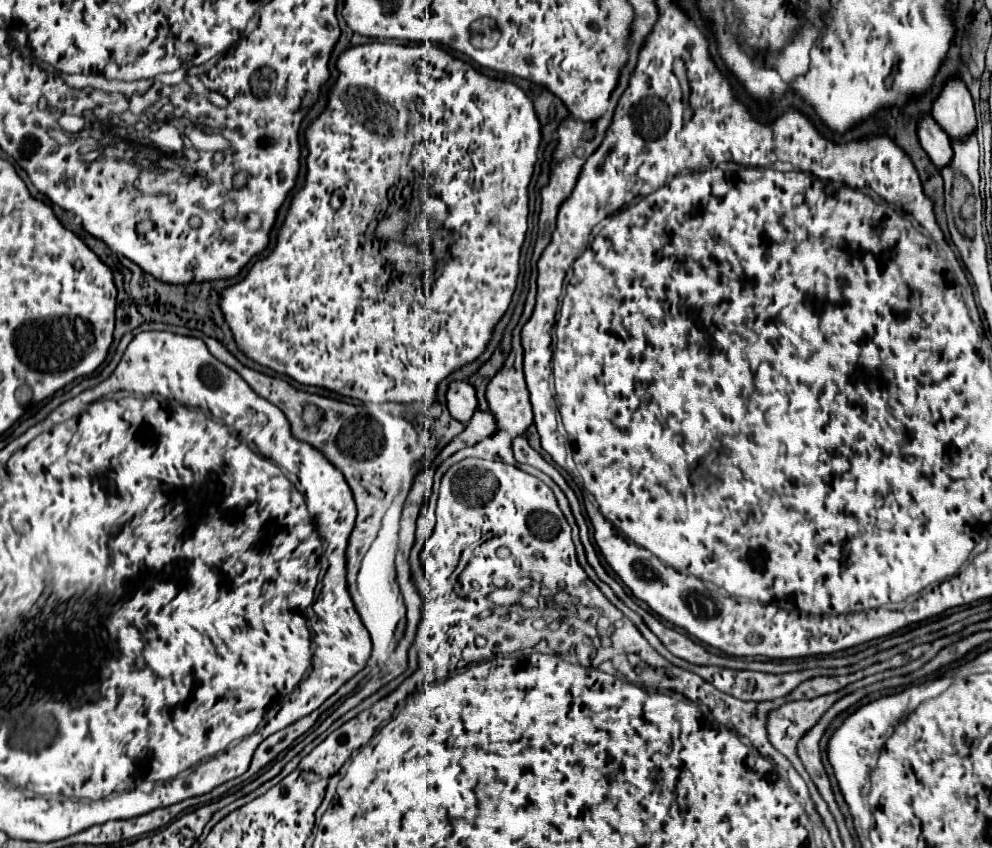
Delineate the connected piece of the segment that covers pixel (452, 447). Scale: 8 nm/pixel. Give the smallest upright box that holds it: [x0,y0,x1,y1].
[438,409,497,460]

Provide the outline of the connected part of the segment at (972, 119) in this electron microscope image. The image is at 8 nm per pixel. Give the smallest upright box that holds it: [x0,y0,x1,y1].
[932,78,976,140]

